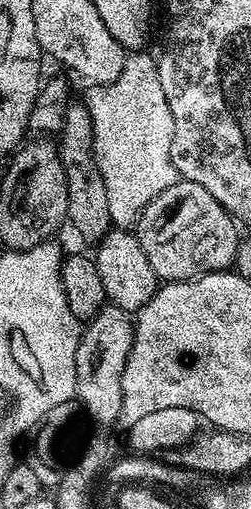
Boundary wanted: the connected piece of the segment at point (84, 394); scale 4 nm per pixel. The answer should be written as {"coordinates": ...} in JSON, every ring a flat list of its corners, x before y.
{"coordinates":[[106,303,92,320,86,321,75,355,75,390,82,411,99,428,115,428,121,414,121,374,133,346,132,317,116,304]]}

